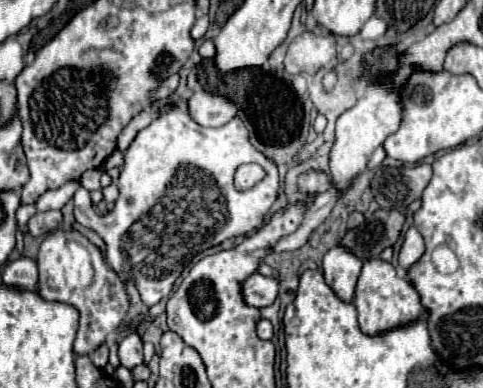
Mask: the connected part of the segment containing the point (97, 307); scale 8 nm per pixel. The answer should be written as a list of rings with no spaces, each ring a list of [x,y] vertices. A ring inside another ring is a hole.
[[[54,229],[50,235],[46,235],[36,263],[40,271],[38,293],[46,301],[62,301],[74,305],[80,311],[80,329],[74,341],[74,351],[78,355],[90,355],[126,319],[130,299],[124,281],[104,261],[102,251],[74,229]]]

